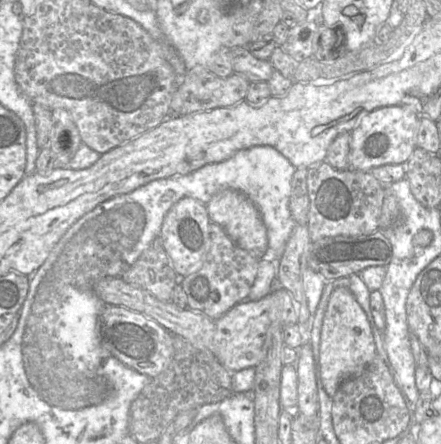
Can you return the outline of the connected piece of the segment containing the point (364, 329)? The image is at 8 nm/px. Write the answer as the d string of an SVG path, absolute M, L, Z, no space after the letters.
M348 288L334 289L323 317L319 349L320 377L328 396L332 398L345 380L361 374L376 355L372 329L363 308Z

